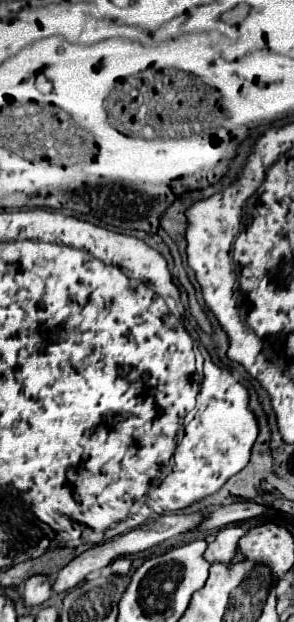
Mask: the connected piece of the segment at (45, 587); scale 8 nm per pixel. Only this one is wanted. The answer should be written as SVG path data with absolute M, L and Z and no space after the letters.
M37 574L37 576L31 576L27 582L25 582L25 590L23 590L23 598L25 598L25 604L27 606L37 606L37 604L43 604L49 596L51 596L51 580L49 576L45 574Z

